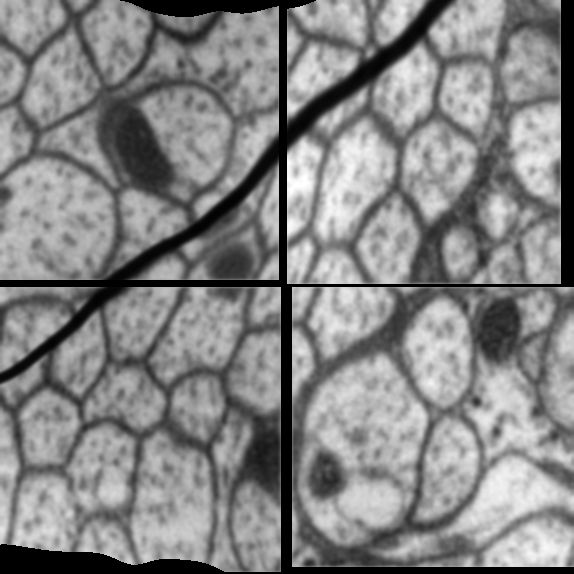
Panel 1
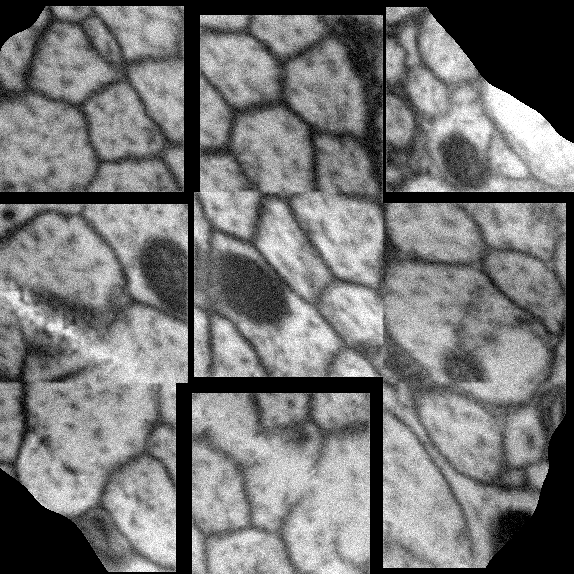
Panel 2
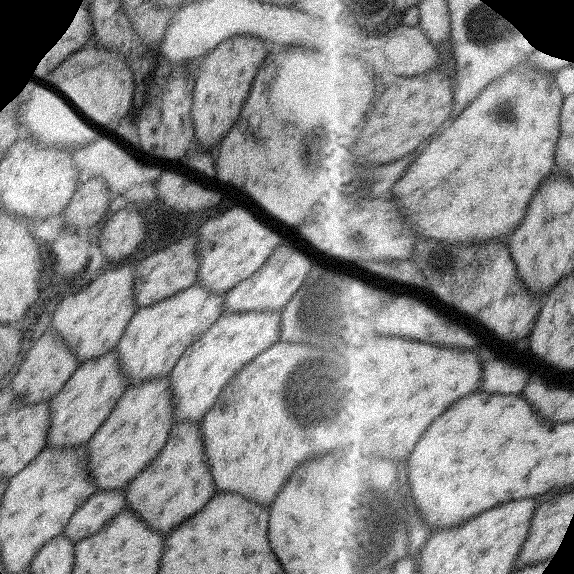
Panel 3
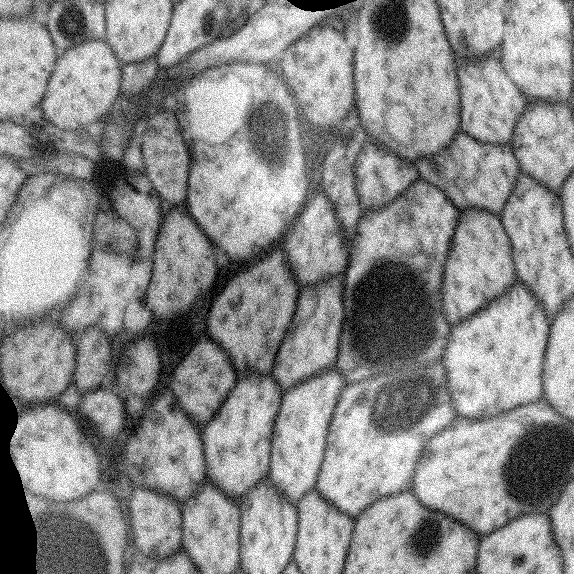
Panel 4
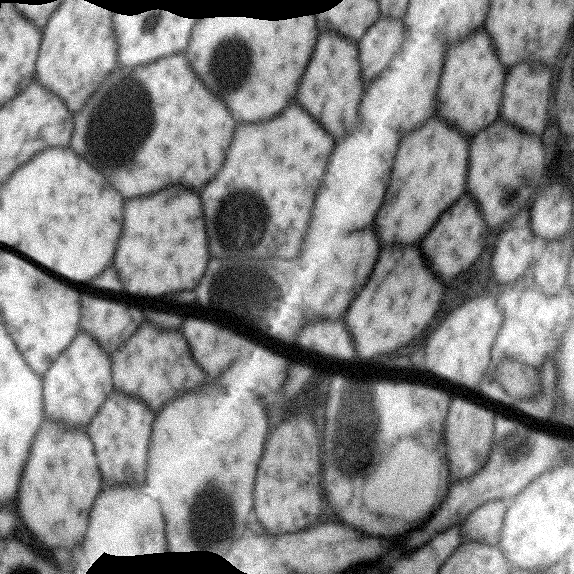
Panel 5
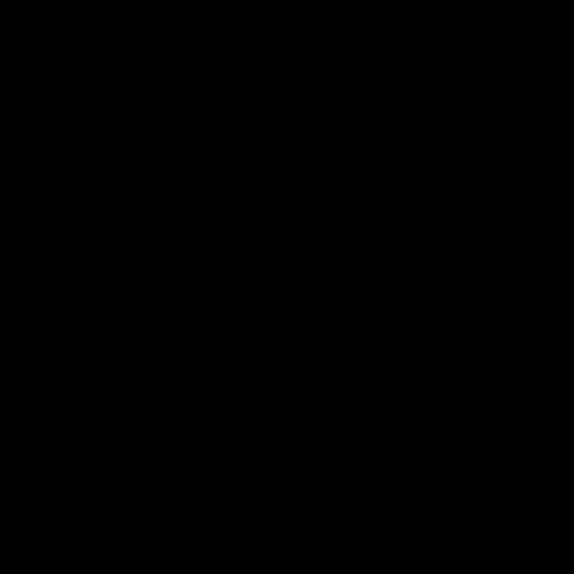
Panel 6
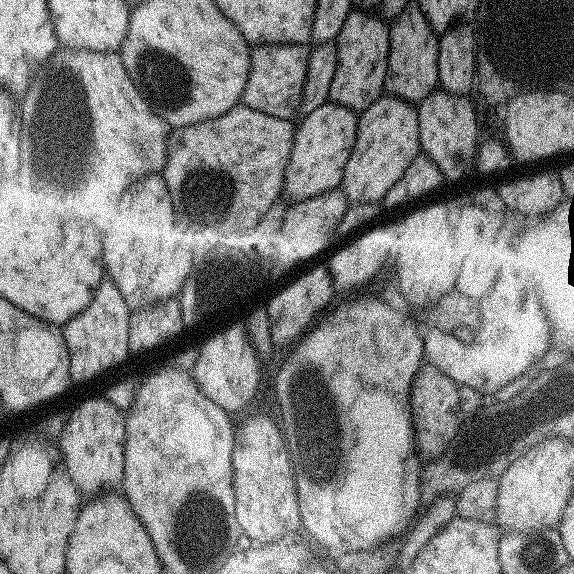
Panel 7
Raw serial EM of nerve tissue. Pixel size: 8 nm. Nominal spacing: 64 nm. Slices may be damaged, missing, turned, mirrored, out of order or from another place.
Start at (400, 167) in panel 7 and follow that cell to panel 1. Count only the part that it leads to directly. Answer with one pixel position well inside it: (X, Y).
(359, 166)

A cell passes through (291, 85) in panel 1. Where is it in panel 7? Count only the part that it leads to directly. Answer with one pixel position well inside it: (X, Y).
(274, 92)

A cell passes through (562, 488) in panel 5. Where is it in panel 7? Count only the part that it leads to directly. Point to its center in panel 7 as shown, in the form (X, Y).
(533, 492)

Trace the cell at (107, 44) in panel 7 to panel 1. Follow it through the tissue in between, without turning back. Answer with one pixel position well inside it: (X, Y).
(115, 33)

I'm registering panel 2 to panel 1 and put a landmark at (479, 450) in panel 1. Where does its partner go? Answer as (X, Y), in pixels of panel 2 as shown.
(543, 264)

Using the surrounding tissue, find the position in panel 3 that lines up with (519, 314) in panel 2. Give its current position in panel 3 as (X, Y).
(262, 85)

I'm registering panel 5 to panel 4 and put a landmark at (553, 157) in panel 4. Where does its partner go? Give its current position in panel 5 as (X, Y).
(73, 374)

